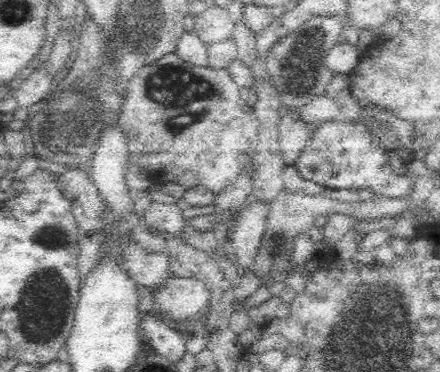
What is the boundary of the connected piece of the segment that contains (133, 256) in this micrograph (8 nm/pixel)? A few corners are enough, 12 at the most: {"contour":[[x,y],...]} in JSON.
{"contour":[[125,237],[129,277],[146,291],[171,276],[169,255]]}

